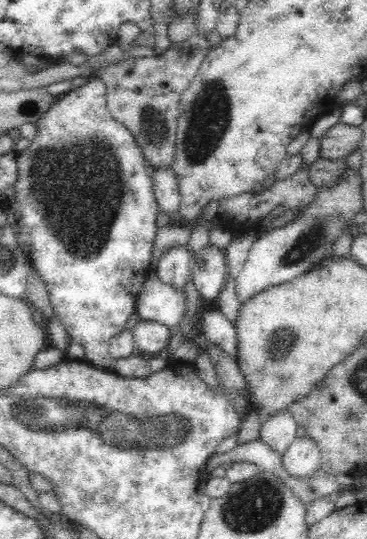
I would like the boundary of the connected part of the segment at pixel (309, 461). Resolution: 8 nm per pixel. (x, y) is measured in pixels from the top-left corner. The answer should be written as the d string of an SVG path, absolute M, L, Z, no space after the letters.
M309 436L296 437L282 455L283 467L292 477L309 480L322 467L322 459L317 444Z

